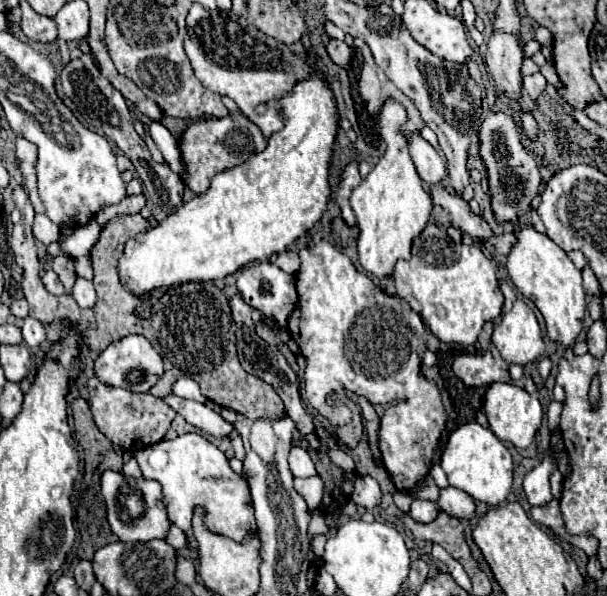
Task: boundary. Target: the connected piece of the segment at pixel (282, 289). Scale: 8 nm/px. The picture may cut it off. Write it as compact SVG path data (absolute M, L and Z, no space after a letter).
M253 262L253 264L247 264L239 278L237 278L237 288L239 288L239 294L243 296L243 300L257 308L259 312L271 316L275 320L275 330L281 330L285 328L287 324L287 318L291 314L291 310L295 308L295 302L297 302L297 290L295 290L295 278L287 272L283 272L281 268L277 268L275 264L271 262Z

